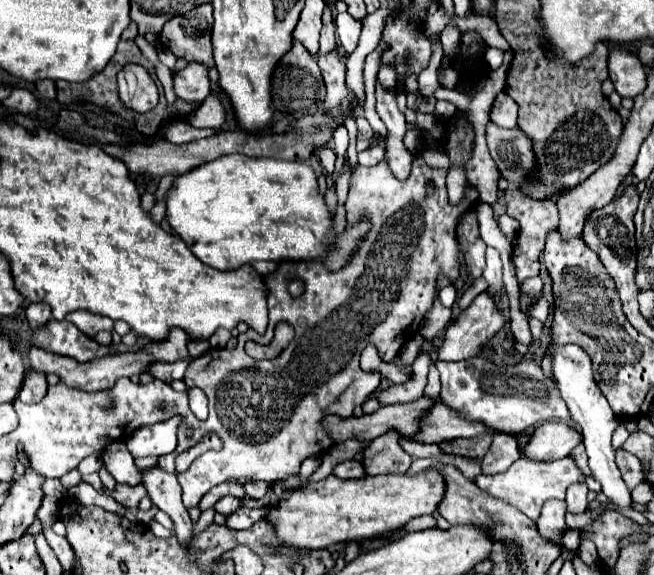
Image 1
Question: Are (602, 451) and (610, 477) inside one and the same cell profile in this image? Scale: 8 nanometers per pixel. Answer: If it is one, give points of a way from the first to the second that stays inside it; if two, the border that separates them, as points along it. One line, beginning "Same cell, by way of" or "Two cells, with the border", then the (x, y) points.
Same cell, by way of (603, 464)

